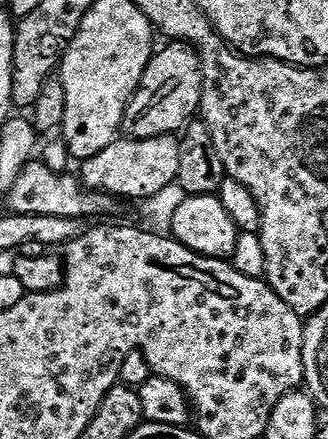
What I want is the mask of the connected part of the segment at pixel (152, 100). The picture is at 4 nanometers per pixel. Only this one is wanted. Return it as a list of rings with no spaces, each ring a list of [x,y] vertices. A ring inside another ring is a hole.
[[[172,41],[155,52],[142,73],[142,81],[128,102],[124,114],[123,134],[130,139],[149,139],[159,135],[176,135],[199,112],[202,97],[200,58],[187,42]]]

